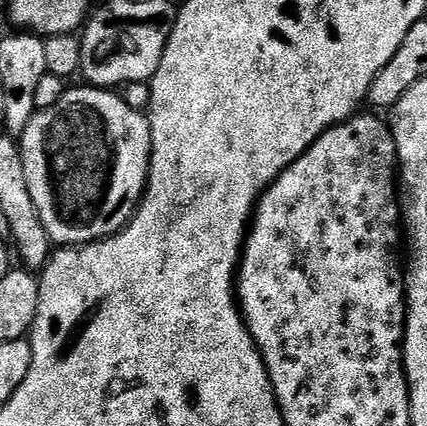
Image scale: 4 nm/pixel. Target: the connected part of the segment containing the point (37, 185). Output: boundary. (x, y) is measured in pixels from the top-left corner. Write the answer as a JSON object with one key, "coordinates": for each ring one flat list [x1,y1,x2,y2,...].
{"coordinates":[[89,85,81,86,71,86,64,93,64,97,60,97,60,101,56,101,56,105,52,105,52,109,35,111,32,121,28,121,28,129,24,129,24,133,20,136,24,178,28,181,28,193,32,193,32,205,36,205,36,213,40,213,40,222,44,225,51,244,54,245,97,243,103,239,109,239,111,235,117,235,137,211,138,204,142,202,142,197,146,194,146,182,150,176,152,133,150,132,149,118,139,108,128,105,125,98,113,90]]}

